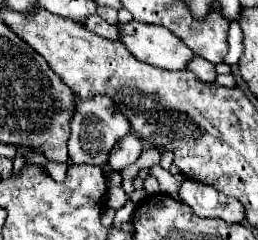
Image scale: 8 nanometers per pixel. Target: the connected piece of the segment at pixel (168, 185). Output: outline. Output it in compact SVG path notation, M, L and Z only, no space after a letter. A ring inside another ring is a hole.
M154 165L154 167L150 169L150 175L154 175L154 177L158 179L162 193L168 193L170 197L178 199L178 185L184 181L184 175L174 177L174 175L170 175L170 171L162 169L160 165Z

